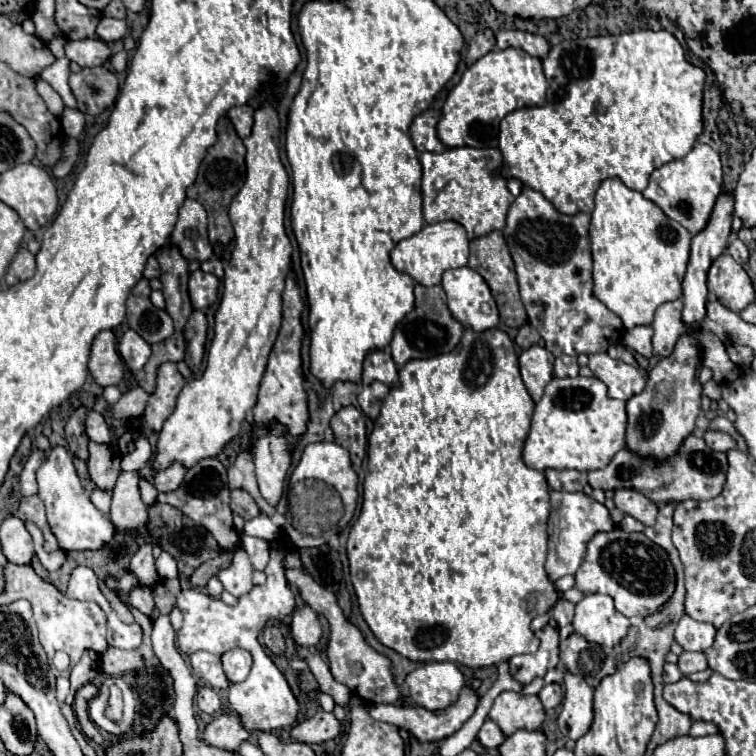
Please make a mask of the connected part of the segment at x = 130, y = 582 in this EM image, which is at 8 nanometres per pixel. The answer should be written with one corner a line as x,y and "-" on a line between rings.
127,572
123,578
107,578
107,586
113,588
121,598
125,598
137,584
137,576
131,572

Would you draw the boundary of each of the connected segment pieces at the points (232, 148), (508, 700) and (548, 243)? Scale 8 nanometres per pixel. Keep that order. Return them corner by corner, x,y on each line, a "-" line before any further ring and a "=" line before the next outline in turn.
221,116
217,122
217,142
215,146
209,146
201,166
197,180
187,188
187,196
201,202
209,214
209,240
229,244
233,240
233,226
229,222
227,210
233,200
233,196
241,190
245,182
245,146
241,138
237,136
233,124
227,116
=
501,692
493,702
489,718
503,730
505,736
511,736
519,728
539,730
545,720
545,710
539,696
=
523,188
507,212
507,226
503,230
505,242
515,262
515,272
519,280
521,300
525,304
529,324
545,340
545,348
553,356
569,354
595,354
607,352
611,344
617,344
623,334
623,322
605,304
593,296
593,276
591,276
591,242
589,242
589,222
591,216
585,212
567,216
561,214
541,192
533,188

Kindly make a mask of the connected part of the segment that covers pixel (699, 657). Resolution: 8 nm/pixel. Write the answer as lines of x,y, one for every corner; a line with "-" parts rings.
683,652
679,656
679,662
677,662
679,670
689,676
693,672
699,672
699,670
705,670
707,668
707,658
703,652

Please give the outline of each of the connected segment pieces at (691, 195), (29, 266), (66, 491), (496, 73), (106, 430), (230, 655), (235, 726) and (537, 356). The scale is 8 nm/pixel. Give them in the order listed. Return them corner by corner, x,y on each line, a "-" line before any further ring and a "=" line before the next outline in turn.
697,142
687,156
657,168
651,174
649,186
643,190
643,196
655,202
669,218
685,226
691,234
697,234
709,222
715,200
721,194
721,184
723,180
721,180
719,154
711,146
=
19,248
19,252
13,258
13,262
7,270
7,276
5,276
7,286
29,280
33,274
35,274
35,256
27,248
=
55,446
45,464
37,470
37,482
39,482
39,498
45,504
47,510
47,522
53,530
59,548
63,552
71,550
99,550
101,546
109,544
115,534
115,526
111,520
107,520
89,500
89,494
83,490
79,476
73,466
71,454
63,446
=
517,48
491,50
465,70
459,84
449,92
443,104
443,116
437,124
437,134
441,142
449,148
497,146
499,122
513,110
525,106
543,106
545,92
547,92
547,78
543,76
539,58
533,58
=
91,410
87,414
87,420
85,420
85,426
87,426
87,436
93,440
93,442
101,442
101,444
109,444
111,442
111,428
109,424
105,422
103,414
=
233,648
221,656
223,670
229,678
229,682
243,682
249,676
251,670
251,654
241,648
=
221,714
203,732
203,740
223,750
239,750
241,742
249,738
241,720
235,714
=
535,344
521,352
519,366
521,366
523,382
525,382
531,398
535,402
539,402
545,386
553,378
553,364
549,364
549,352
543,346

